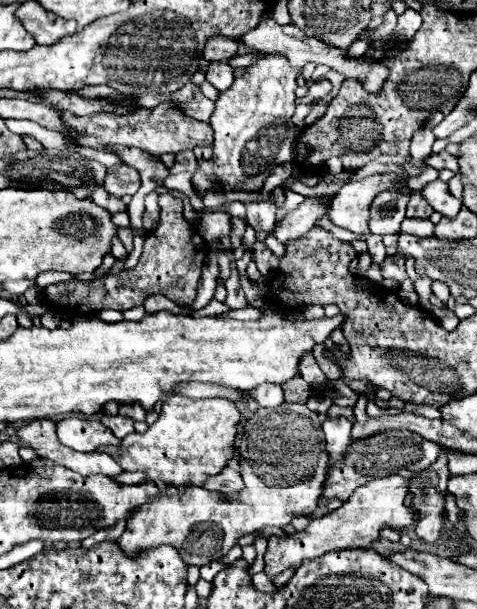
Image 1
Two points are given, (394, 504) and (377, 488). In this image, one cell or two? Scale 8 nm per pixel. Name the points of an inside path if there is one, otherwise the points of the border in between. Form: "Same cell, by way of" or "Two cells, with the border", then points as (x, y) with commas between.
Same cell, by way of (385, 496)

